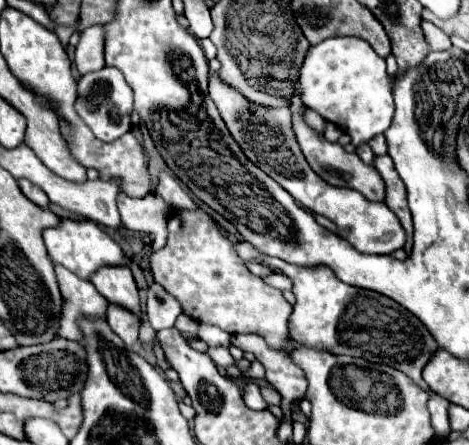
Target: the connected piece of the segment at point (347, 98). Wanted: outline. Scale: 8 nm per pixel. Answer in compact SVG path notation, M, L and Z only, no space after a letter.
M327 38L311 46L299 72L299 84L303 102L347 132L355 146L367 144L391 124L395 108L385 60L361 38Z

